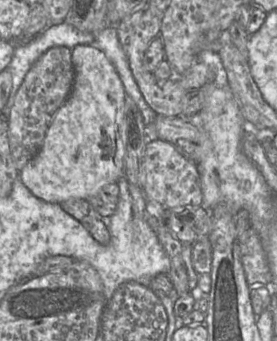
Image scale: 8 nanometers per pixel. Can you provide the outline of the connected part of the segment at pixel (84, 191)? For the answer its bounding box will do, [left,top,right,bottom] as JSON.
[19,44,126,204]

